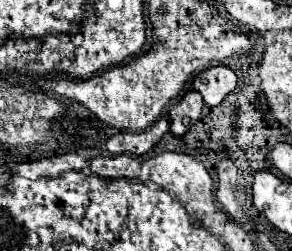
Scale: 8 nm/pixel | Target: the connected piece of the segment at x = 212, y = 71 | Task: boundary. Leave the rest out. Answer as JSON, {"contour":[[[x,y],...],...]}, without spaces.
{"contour":[[[218,65],[218,67],[210,67],[206,71],[202,71],[196,79],[194,79],[194,91],[202,93],[204,103],[210,107],[216,107],[224,101],[224,97],[228,93],[232,93],[236,89],[236,75],[232,69]]]}

